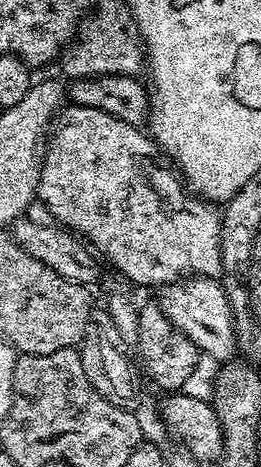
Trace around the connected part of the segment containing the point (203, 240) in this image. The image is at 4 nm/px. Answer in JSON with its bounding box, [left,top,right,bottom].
[36,106,222,286]

